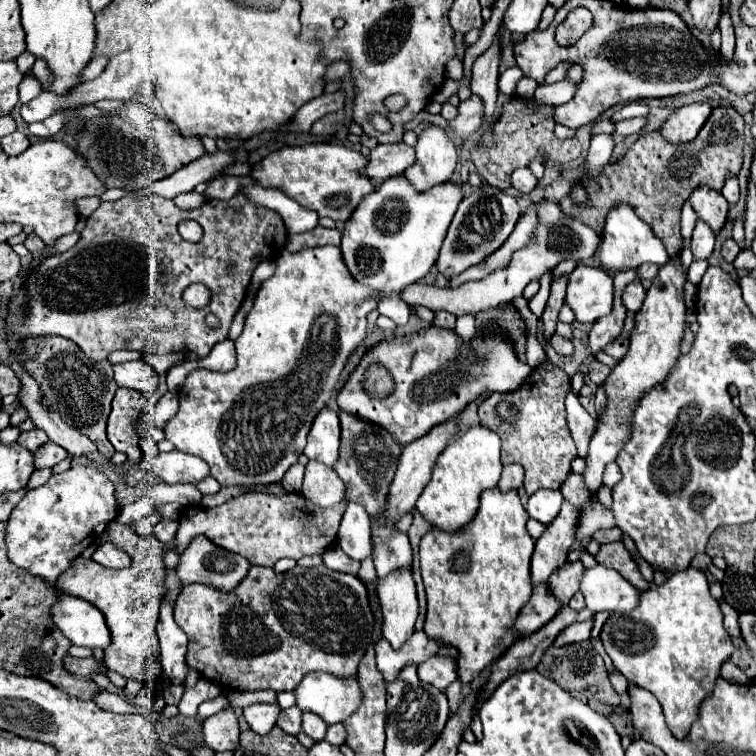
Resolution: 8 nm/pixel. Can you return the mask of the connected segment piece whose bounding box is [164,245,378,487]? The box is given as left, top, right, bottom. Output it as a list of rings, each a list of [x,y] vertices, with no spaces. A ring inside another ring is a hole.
[[[322,245],[306,247],[298,253],[282,251],[276,259],[276,273],[260,285],[244,331],[236,339],[236,369],[228,373],[190,373],[178,391],[180,409],[164,429],[166,439],[172,441],[178,451],[204,459],[210,465],[212,477],[222,487],[280,481],[304,451],[312,421],[334,395],[348,357],[364,343],[366,315],[376,309],[376,305],[378,293],[352,279],[338,247]]]

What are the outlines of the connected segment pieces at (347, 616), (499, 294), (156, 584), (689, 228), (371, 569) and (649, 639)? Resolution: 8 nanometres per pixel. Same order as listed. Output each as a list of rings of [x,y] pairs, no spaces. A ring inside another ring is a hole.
[[[252,565],[244,581],[230,591],[218,591],[206,585],[188,585],[176,599],[174,617],[188,635],[186,663],[204,679],[216,681],[228,691],[292,691],[310,671],[324,671],[348,679],[358,671],[358,663],[372,645],[374,617],[368,601],[368,589],[356,575],[336,573],[318,565],[300,573],[300,567],[276,573],[272,567]]]
[[[544,199],[540,203],[540,227],[536,229],[536,237],[532,245],[516,251],[512,255],[512,261],[508,263],[506,269],[494,271],[492,275],[480,279],[480,281],[470,281],[466,285],[460,285],[456,289],[438,289],[434,285],[422,285],[414,283],[408,289],[402,291],[402,299],[414,307],[414,305],[424,305],[432,311],[450,311],[454,315],[464,315],[464,313],[478,313],[490,307],[496,307],[500,303],[508,303],[514,297],[520,297],[524,287],[540,279],[546,271],[554,269],[562,259],[576,259],[584,261],[596,253],[600,237],[596,235],[594,229],[582,225],[580,221],[568,219],[562,211],[556,199]]]
[[[118,521],[112,523],[110,541],[114,541],[132,557],[130,569],[104,569],[102,565],[96,565],[96,561],[76,557],[76,561],[72,561],[72,565],[58,577],[56,585],[62,593],[76,595],[104,613],[106,625],[112,633],[112,643],[108,649],[104,649],[106,667],[126,679],[132,677],[145,684],[144,663],[150,655],[158,655],[156,621],[160,599],[164,595],[164,547],[156,537],[136,535],[128,525]]]
[[[686,201],[681,211],[681,235],[684,235],[684,239],[692,237],[692,231],[694,231],[697,219],[696,211],[692,209],[690,201]]]
[[[368,557],[366,561],[362,561],[362,567],[360,567],[360,575],[358,575],[364,583],[372,581],[376,577],[376,570],[374,563],[372,563],[372,557]]]
[[[692,567],[676,571],[664,585],[654,585],[644,591],[636,609],[612,613],[602,627],[600,641],[610,655],[614,667],[628,679],[628,683],[648,689],[660,701],[670,731],[680,739],[688,735],[688,729],[698,715],[700,701],[712,693],[720,665],[730,659],[734,651],[732,639],[722,625],[722,611],[718,607],[718,601],[708,591],[706,575],[704,571]]]

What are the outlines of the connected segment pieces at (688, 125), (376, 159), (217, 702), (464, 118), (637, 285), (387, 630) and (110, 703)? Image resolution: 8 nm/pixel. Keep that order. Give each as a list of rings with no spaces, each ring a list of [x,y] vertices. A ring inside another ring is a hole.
[[[696,101],[696,103],[690,103],[686,107],[680,107],[676,109],[668,119],[666,123],[662,125],[660,133],[672,141],[672,143],[686,143],[686,141],[692,141],[698,131],[702,129],[704,121],[710,117],[712,113],[712,105],[708,101]]]
[[[394,143],[394,145],[378,145],[372,149],[368,157],[368,165],[362,169],[362,175],[372,177],[374,181],[382,183],[388,177],[402,175],[410,165],[416,161],[414,147],[406,143]]]
[[[218,695],[216,699],[208,699],[208,701],[204,701],[204,703],[198,707],[198,713],[196,713],[196,717],[200,717],[200,719],[206,719],[206,717],[210,717],[210,715],[218,713],[220,709],[224,709],[226,705],[228,705],[226,697],[224,697],[224,695]]]
[[[472,95],[468,101],[462,101],[458,107],[458,117],[454,121],[448,121],[446,135],[454,143],[456,139],[466,141],[470,139],[476,129],[480,129],[480,119],[482,119],[482,103],[476,95]]]
[[[634,281],[634,283],[626,285],[624,295],[622,295],[622,301],[624,301],[624,307],[626,307],[628,311],[638,313],[638,311],[640,311],[640,305],[642,305],[642,301],[644,301],[644,297],[646,297],[646,291],[644,291],[642,283],[640,283],[640,281]]]
[[[402,569],[378,579],[378,599],[384,611],[382,633],[394,649],[400,649],[414,633],[418,617],[418,599],[412,573]]]
[[[102,691],[102,693],[99,693],[96,695],[94,702],[100,707],[101,709],[112,711],[114,713],[119,714],[145,714],[149,713],[152,710],[147,710],[146,708],[139,707],[132,705],[125,700],[123,700],[121,697],[114,693],[110,693],[107,691]]]

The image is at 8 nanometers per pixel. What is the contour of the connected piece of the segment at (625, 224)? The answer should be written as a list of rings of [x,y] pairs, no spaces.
[[[626,203],[614,207],[608,213],[608,217],[606,217],[606,229],[604,229],[604,237],[602,237],[602,245],[600,245],[598,253],[600,253],[602,267],[608,269],[608,271],[612,271],[612,269],[614,271],[636,269],[642,263],[664,265],[664,261],[668,261],[668,253],[666,253],[662,241],[654,237],[652,229],[642,219],[638,219],[636,213]]]

